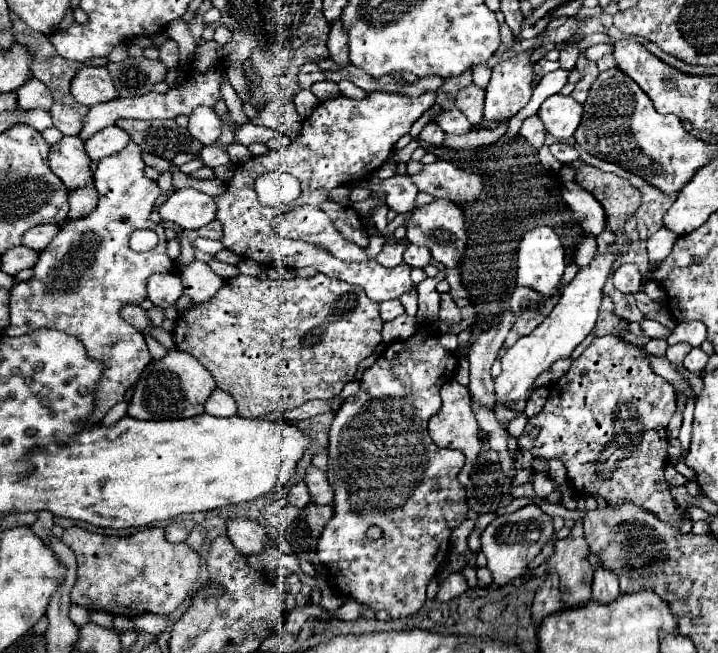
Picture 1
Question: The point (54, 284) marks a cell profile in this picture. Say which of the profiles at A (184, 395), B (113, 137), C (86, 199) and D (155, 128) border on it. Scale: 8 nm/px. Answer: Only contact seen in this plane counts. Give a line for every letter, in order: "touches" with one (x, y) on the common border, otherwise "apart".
A: touches (140, 374)
B: touches (114, 153)
C: touches (92, 208)
D: touches (136, 145)

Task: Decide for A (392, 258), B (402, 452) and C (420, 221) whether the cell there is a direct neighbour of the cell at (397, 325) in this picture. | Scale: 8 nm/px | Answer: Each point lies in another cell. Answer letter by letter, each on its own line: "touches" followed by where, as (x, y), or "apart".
A: apart
B: touches (404, 339)
C: apart

